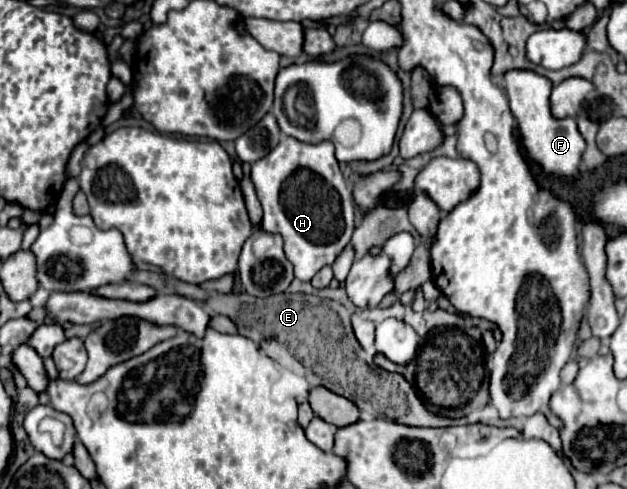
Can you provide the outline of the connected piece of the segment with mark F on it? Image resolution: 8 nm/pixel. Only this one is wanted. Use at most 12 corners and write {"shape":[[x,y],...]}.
{"shape":[[531,70],[505,74],[525,156],[569,182],[585,140],[555,118],[553,84]]}

